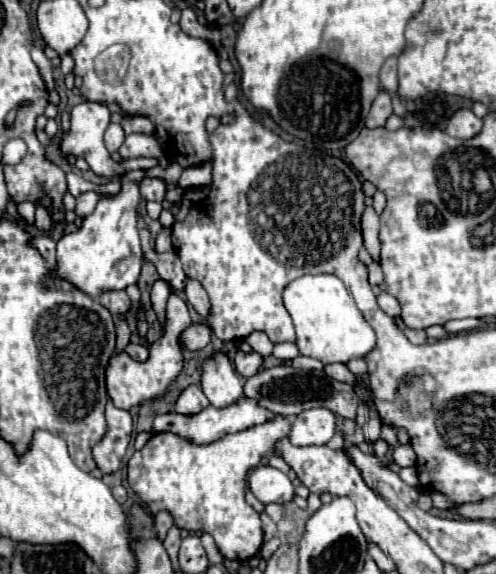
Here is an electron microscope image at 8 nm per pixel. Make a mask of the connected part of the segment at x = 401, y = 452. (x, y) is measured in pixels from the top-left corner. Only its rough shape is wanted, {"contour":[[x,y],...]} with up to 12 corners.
{"contour":[[399,446],[393,450],[393,459],[402,468],[402,460],[416,460],[413,448]]}

